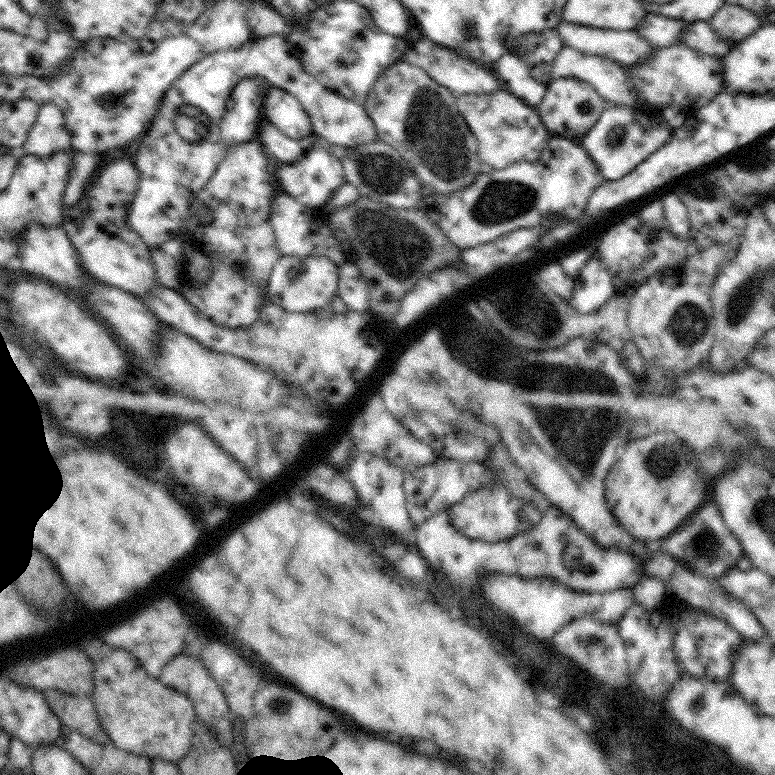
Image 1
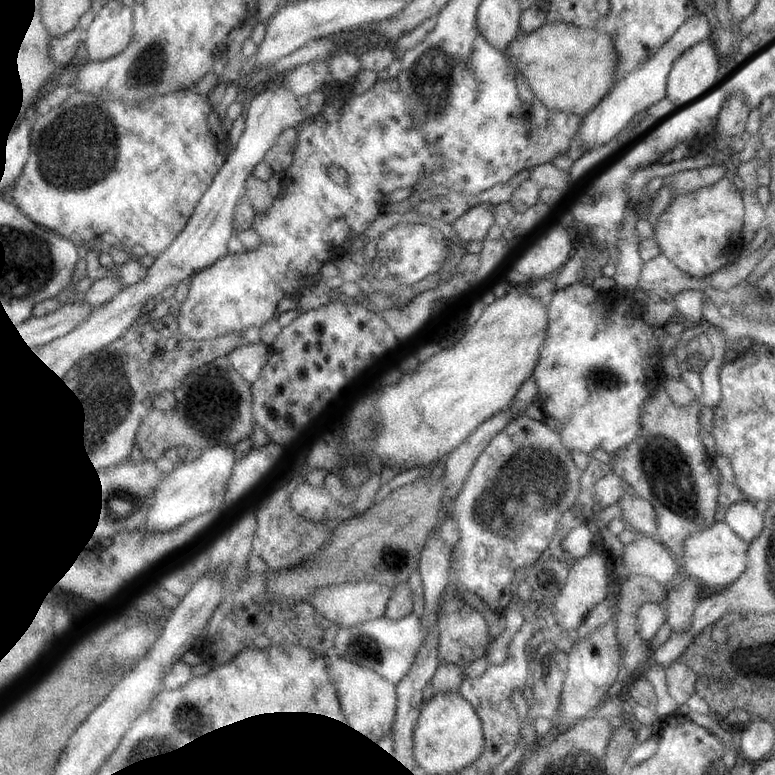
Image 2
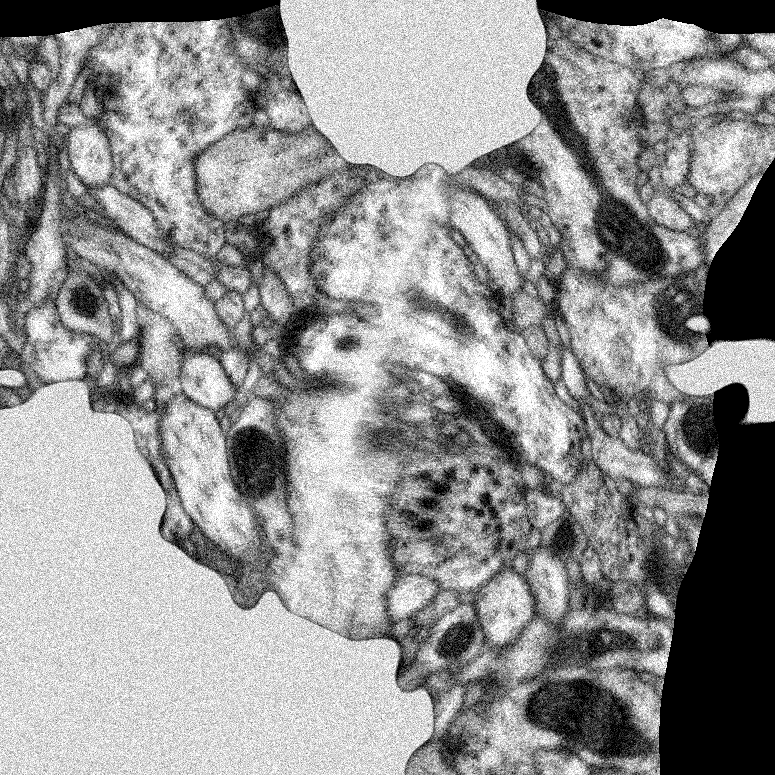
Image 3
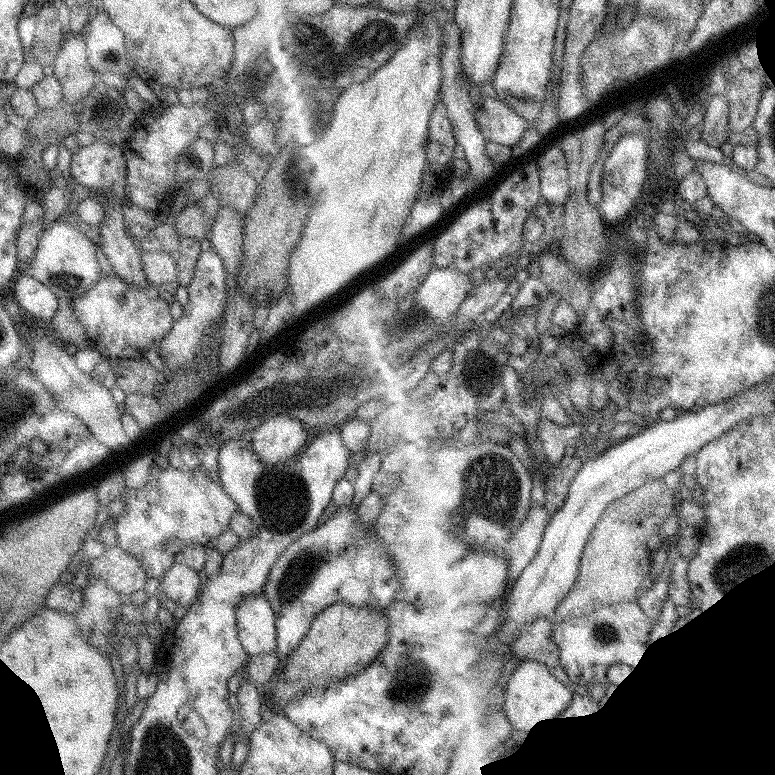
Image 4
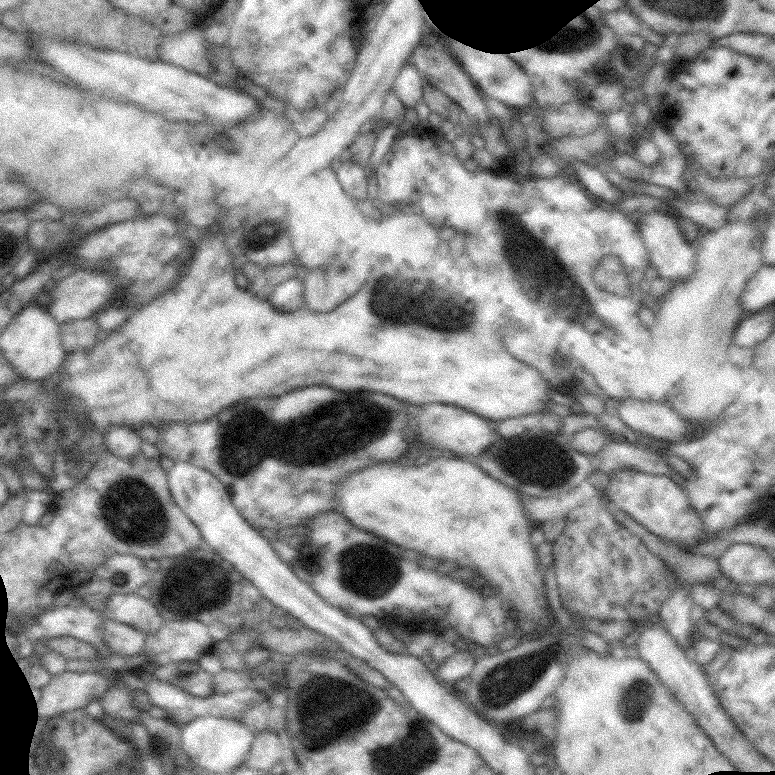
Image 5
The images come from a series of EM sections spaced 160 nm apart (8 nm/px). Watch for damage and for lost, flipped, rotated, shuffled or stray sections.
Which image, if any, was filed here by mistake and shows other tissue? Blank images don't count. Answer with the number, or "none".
1

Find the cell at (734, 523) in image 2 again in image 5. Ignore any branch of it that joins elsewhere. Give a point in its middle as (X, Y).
(264, 752)

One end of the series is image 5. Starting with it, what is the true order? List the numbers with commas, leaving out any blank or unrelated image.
5, 3, 2, 4

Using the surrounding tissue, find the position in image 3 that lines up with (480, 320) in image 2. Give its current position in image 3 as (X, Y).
(230, 450)

